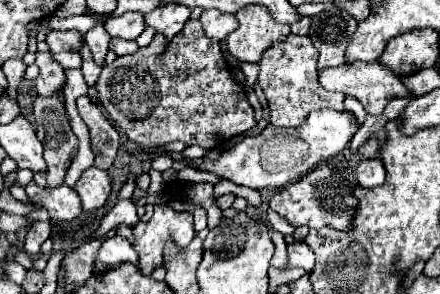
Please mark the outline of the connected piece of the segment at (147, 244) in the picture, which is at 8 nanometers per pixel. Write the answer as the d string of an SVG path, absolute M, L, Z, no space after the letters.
M154 206L154 216L148 222L134 226L134 250L140 256L140 272L150 276L154 268L162 266L162 248L172 238L178 246L188 246L194 238L192 216L188 212L174 212L170 206Z

